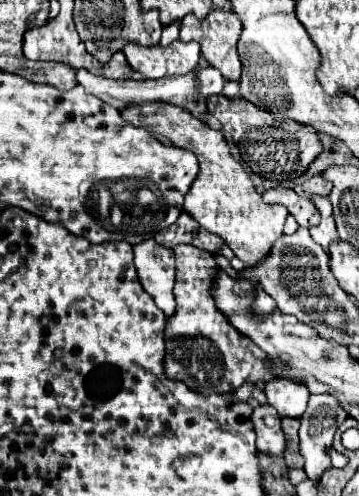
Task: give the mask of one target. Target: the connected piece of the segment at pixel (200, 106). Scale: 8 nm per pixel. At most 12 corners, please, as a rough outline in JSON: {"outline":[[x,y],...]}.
{"outline":[[87,70],[77,80],[117,110],[167,102],[207,120],[207,104],[191,76],[107,80]]}

